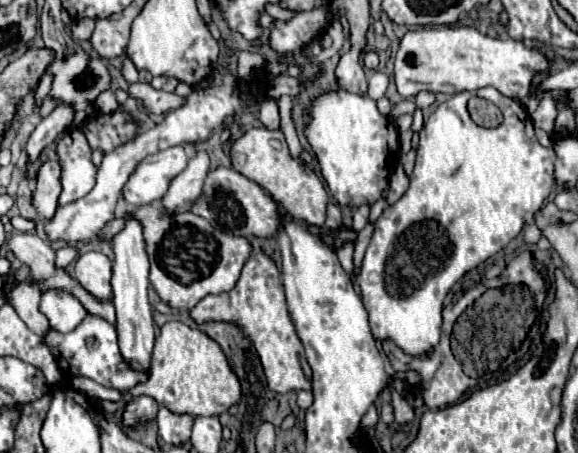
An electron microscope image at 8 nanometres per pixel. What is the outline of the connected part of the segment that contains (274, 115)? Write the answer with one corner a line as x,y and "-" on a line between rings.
268,97
266,101
260,103
260,121
264,123
266,129
278,129
280,127
280,109
278,101

